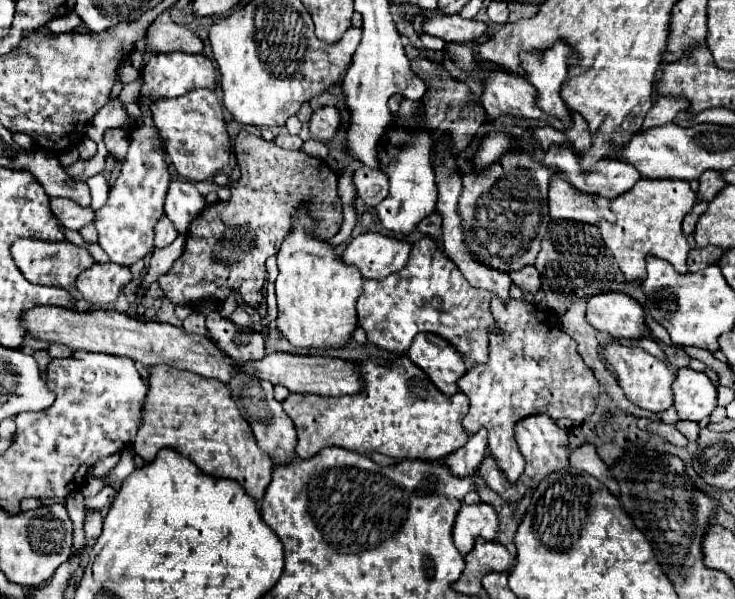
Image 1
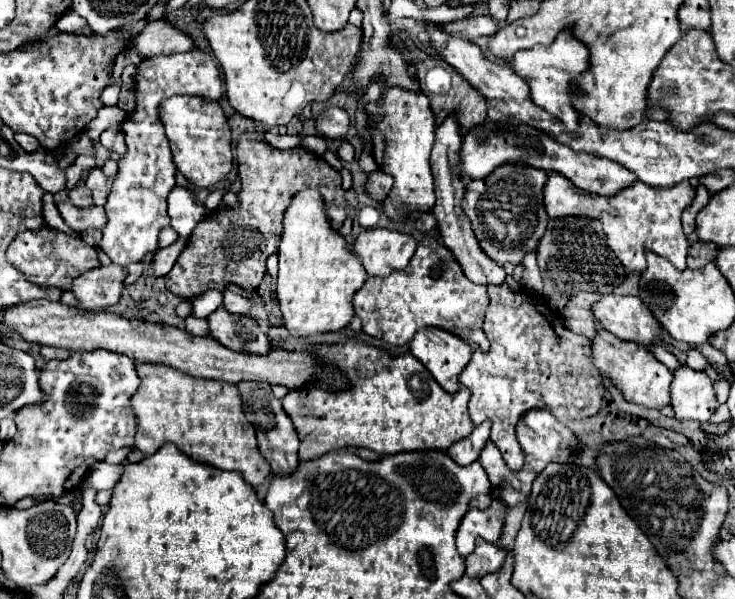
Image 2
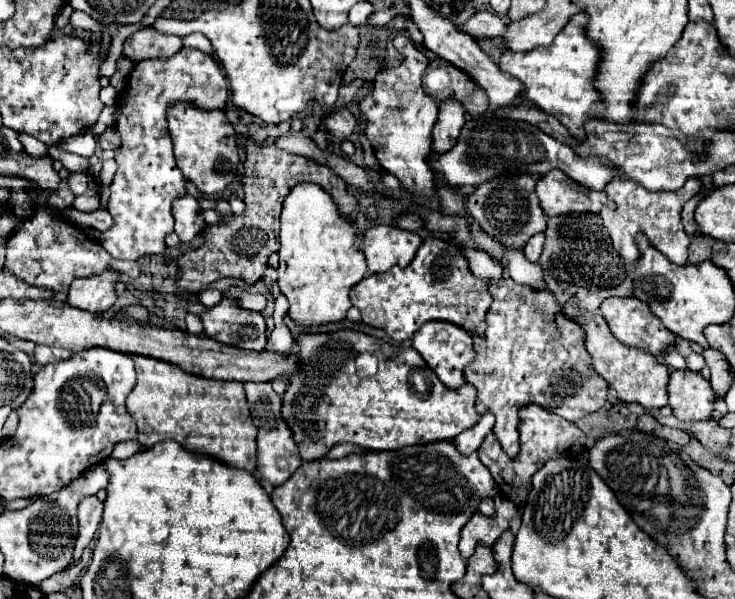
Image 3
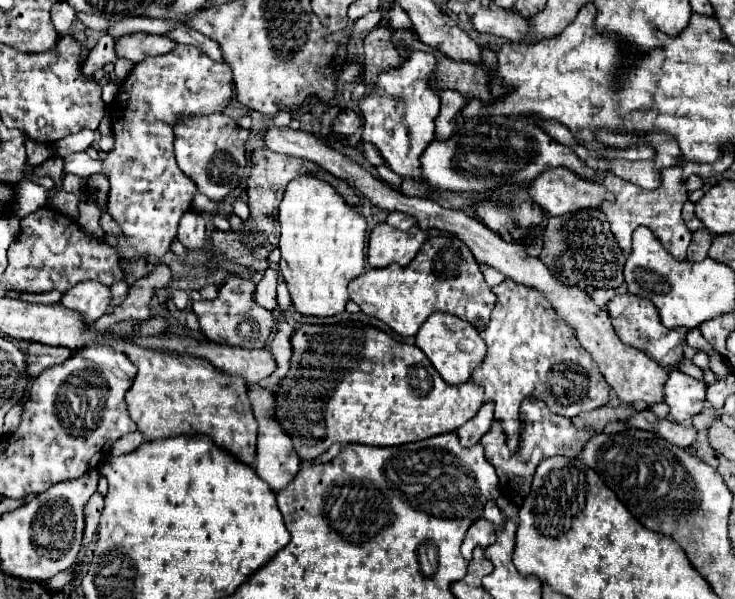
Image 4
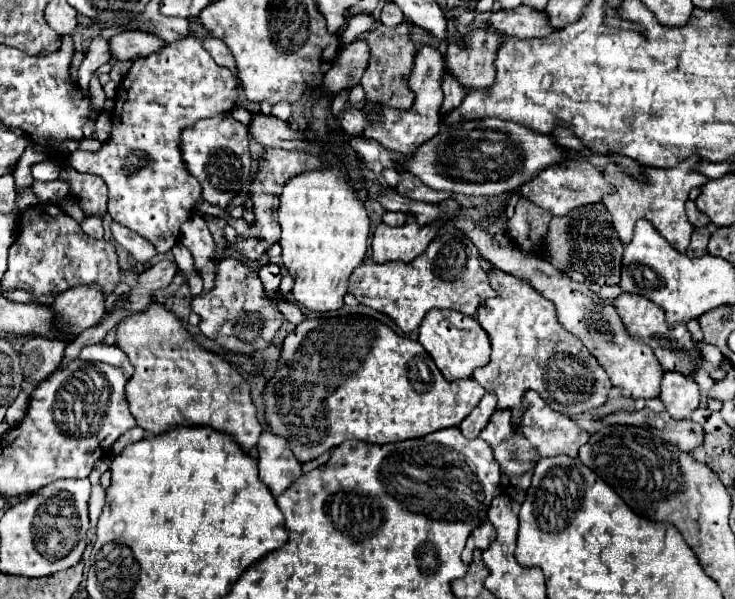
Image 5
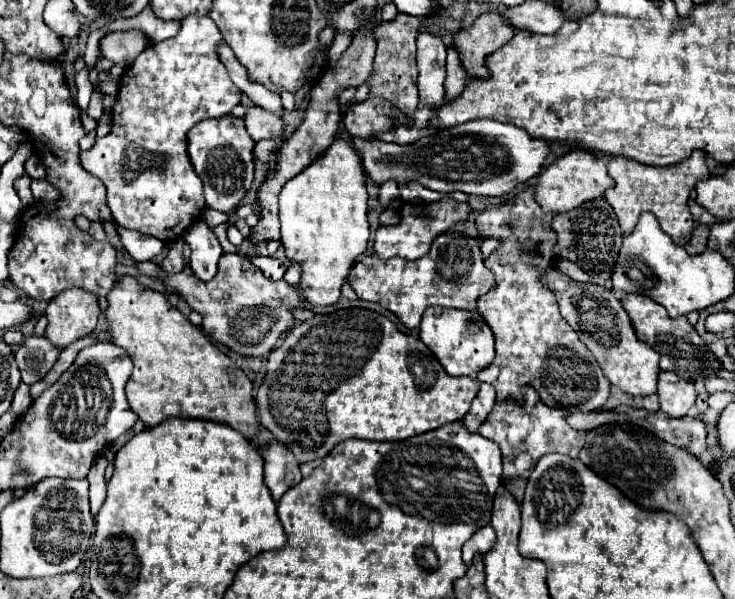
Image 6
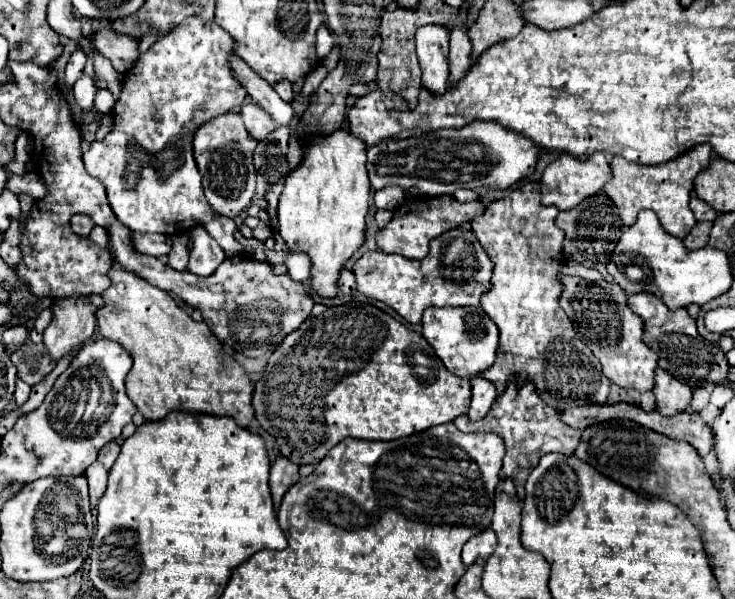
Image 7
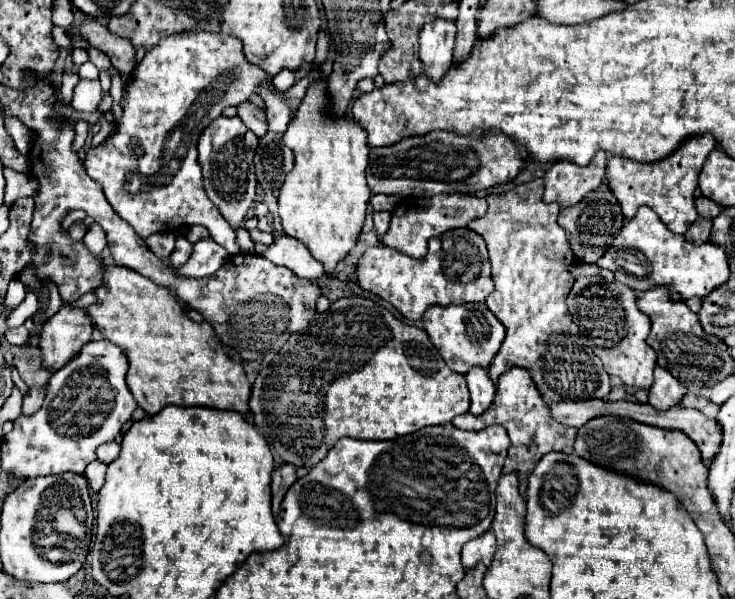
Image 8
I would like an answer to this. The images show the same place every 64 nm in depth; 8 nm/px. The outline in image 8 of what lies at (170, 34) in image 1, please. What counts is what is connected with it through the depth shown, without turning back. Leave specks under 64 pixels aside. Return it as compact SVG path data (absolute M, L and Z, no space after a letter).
M88 18L86 22L80 24L80 36L88 44L92 44L100 52L104 52L112 60L112 66L128 80L128 76L132 74L134 64L136 64L136 58L134 58L136 52L134 52L134 46L130 40L112 34L106 26L102 26L98 20L92 20L92 18Z

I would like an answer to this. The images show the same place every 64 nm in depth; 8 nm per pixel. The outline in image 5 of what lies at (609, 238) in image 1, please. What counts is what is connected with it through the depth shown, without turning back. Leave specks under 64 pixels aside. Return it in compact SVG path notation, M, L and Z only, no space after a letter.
M692 156L674 168L646 168L648 182L638 182L638 180L632 180L630 176L624 176L616 164L608 164L604 168L604 178L608 184L616 188L616 192L610 196L604 196L602 204L612 214L612 226L616 228L622 244L628 244L632 240L634 224L636 220L642 218L642 220L648 220L670 242L672 248L676 248L678 252L686 252L690 244L692 226L688 224L688 218L684 216L684 204L692 188L704 186L708 182L706 176L692 170L696 162L698 162L698 156Z

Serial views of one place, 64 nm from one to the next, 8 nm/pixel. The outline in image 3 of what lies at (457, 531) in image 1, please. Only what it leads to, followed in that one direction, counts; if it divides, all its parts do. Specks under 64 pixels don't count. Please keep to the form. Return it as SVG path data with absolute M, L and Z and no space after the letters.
M496 496L494 498L494 514L492 516L484 516L484 514L476 512L464 524L464 530L460 532L458 550L460 550L462 558L468 560L478 542L484 542L484 544L492 546L502 536L502 532L508 528L512 516L517 515L517 510L517 506L514 506L508 498Z

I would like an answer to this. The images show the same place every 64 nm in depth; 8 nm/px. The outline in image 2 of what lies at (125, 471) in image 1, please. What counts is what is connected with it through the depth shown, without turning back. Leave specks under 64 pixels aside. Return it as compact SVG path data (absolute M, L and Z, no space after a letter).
M100 462L96 466L92 466L92 472L88 472L86 482L92 484L96 490L112 490L116 486L116 482L122 478L124 468L120 466L110 466L106 462Z

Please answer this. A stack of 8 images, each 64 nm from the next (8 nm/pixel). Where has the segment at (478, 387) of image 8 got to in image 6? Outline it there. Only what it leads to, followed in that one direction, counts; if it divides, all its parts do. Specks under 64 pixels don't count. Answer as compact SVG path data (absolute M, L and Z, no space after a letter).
M480 384L480 392L478 392L478 396L476 396L476 400L472 402L472 408L470 408L470 412L464 416L464 420L462 420L462 424L464 424L464 428L468 430L468 432L478 432L478 428L480 428L480 424L484 424L484 420L486 420L486 416L490 414L490 410L492 410L492 406L496 404L496 392L494 392L494 388L490 386L490 384Z

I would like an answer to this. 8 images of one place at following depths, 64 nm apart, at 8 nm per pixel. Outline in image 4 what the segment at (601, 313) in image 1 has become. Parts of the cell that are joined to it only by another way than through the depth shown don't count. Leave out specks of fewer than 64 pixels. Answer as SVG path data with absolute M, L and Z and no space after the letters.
M624 294L624 296L614 296L608 304L606 304L606 312L612 318L612 326L618 334L618 338L638 350L644 350L646 354L650 354L654 360L658 360L662 366L674 366L676 364L676 350L666 350L662 352L656 344L660 344L660 340L666 336L666 328L664 324L660 324L660 316L656 316L656 308L652 308L652 302L648 302L646 298L638 298L632 294Z

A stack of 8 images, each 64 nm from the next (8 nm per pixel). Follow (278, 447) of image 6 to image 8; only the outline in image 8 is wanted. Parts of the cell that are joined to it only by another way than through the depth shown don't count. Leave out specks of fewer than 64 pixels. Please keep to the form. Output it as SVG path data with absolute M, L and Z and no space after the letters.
M280 464L272 472L272 512L274 512L274 516L280 510L280 502L282 502L284 494L288 492L288 488L294 482L296 482L296 468L292 464Z

